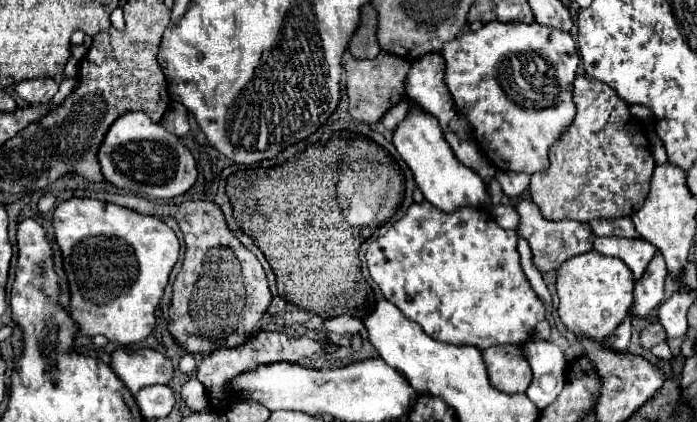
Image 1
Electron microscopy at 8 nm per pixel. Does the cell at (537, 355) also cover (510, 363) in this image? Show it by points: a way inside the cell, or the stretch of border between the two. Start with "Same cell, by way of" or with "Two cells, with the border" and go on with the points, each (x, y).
Two cells, with the border (520, 349), (532, 368), (532, 382), (525, 393)

